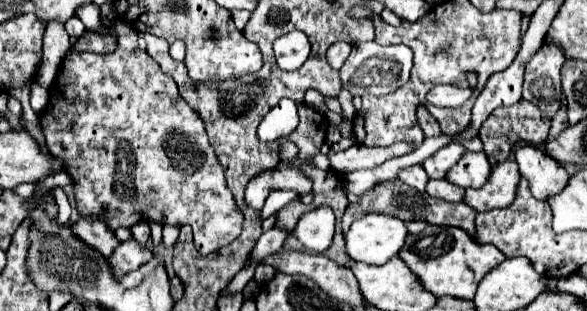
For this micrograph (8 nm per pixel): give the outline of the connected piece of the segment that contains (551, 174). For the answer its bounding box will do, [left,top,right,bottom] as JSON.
[515,146,569,200]

